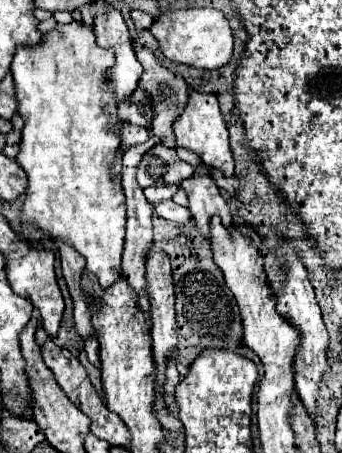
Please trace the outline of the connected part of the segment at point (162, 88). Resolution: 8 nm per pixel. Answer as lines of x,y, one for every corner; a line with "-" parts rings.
139,49
137,51
137,59
143,65
143,75
139,81
139,89
145,91
145,95
149,95
151,99
151,107
153,107
153,119
151,119
151,133
155,137
161,139
163,145
167,147
177,147
175,145
175,135
173,135
173,121
185,111
187,107
187,99
189,99
189,85
185,83
185,79
169,69
165,69
163,65
159,65
155,61
155,55
151,49

